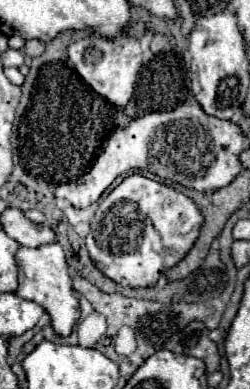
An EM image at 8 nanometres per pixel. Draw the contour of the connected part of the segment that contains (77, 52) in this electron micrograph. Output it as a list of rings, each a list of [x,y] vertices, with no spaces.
[[[122,34],[122,36],[116,36],[114,40],[84,36],[68,48],[68,56],[76,72],[86,80],[86,84],[90,84],[94,92],[98,92],[108,102],[122,108],[128,104],[134,92],[140,68],[146,62],[150,62],[154,56],[150,50],[150,40],[152,40],[152,34],[144,34],[142,38],[132,38],[130,34]]]

